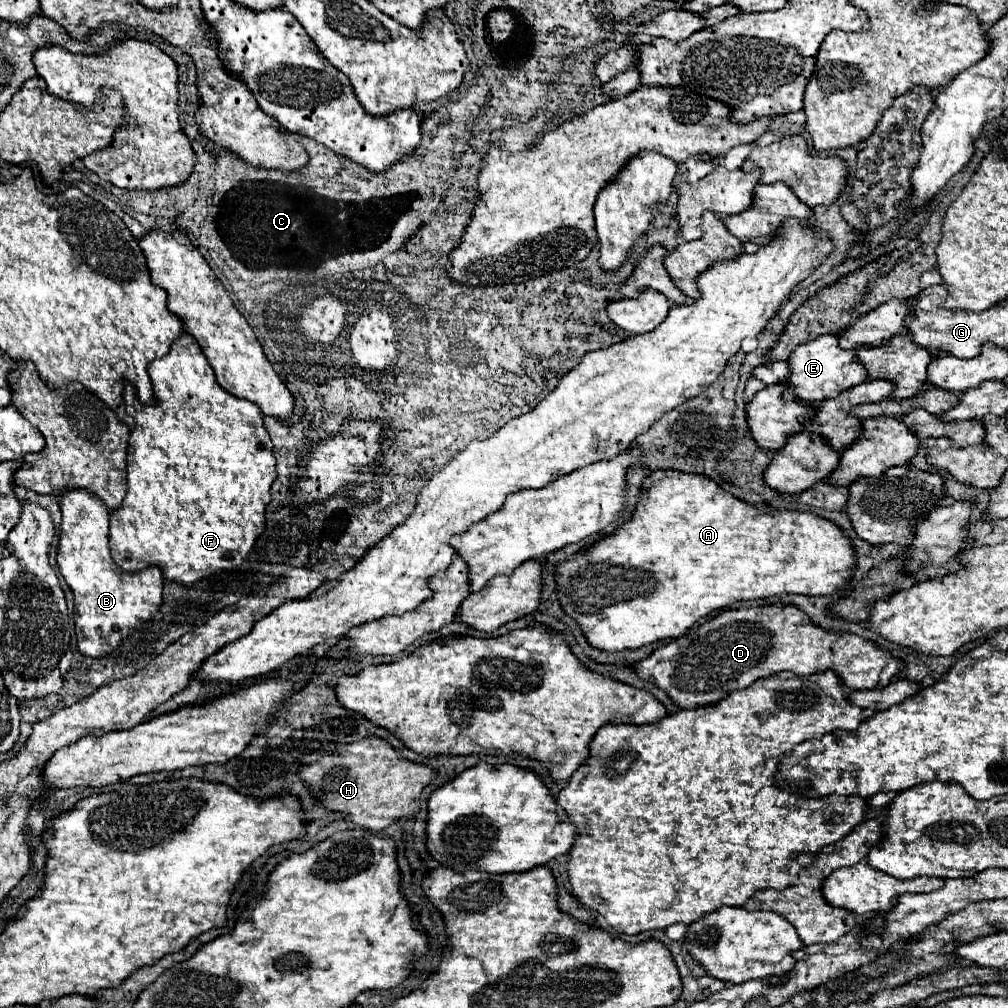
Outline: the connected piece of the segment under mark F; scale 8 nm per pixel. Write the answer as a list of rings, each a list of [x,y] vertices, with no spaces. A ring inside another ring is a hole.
[[[182,334],[180,338],[176,338],[170,346],[170,352],[154,362],[150,362],[148,366],[148,374],[152,380],[152,388],[154,388],[154,400],[158,402],[154,404],[142,404],[136,398],[136,390],[132,384],[126,384],[124,388],[124,400],[126,400],[126,412],[134,418],[134,428],[130,430],[130,440],[128,440],[128,456],[126,456],[126,496],[122,500],[122,506],[110,512],[110,548],[112,548],[112,558],[114,562],[126,570],[126,572],[138,572],[150,566],[158,566],[164,572],[166,580],[174,580],[174,582],[182,582],[182,584],[192,584],[194,580],[202,580],[202,576],[214,576],[214,572],[220,572],[220,568],[236,568],[240,566],[246,556],[252,552],[256,538],[264,532],[264,512],[266,506],[270,502],[270,486],[276,480],[276,460],[272,456],[272,442],[270,436],[264,428],[262,422],[262,412],[258,410],[256,404],[236,398],[232,394],[228,394],[224,388],[220,388],[220,384],[216,382],[214,370],[208,364],[202,348],[198,346],[198,342],[190,336],[190,334]]]

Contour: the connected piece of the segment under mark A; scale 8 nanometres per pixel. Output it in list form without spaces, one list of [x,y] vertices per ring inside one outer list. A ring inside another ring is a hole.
[[[656,470],[650,476],[644,478],[642,482],[642,496],[638,500],[638,506],[632,514],[632,518],[624,524],[620,524],[610,536],[598,540],[584,552],[576,552],[572,558],[566,562],[560,562],[556,566],[556,594],[562,610],[574,618],[584,632],[588,644],[592,648],[604,650],[604,652],[620,652],[628,648],[640,648],[644,644],[652,644],[664,638],[678,638],[688,632],[688,628],[712,614],[714,610],[722,610],[734,602],[740,600],[758,600],[758,598],[770,598],[770,596],[782,596],[782,594],[806,594],[806,596],[828,596],[850,580],[854,574],[854,548],[852,542],[842,534],[842,530],[832,524],[826,518],[820,518],[810,512],[798,512],[798,510],[776,510],[776,508],[756,508],[752,504],[746,504],[732,494],[724,492],[718,484],[712,484],[710,478],[700,476],[700,474],[686,474],[678,470]]]

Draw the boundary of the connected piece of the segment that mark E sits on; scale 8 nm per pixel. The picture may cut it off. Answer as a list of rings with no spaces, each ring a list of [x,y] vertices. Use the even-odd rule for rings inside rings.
[[[832,334],[796,346],[788,358],[788,366],[790,374],[784,380],[788,386],[782,394],[784,400],[804,400],[808,404],[814,404],[830,396],[838,396],[838,392],[844,392],[846,388],[852,388],[866,380],[866,370],[854,358],[854,350],[838,348],[838,336]]]

